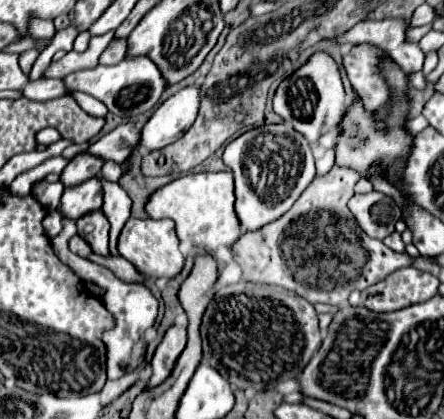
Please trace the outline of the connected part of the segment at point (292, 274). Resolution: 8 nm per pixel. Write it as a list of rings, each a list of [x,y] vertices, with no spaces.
[[[333,165],[327,175],[311,181],[291,211],[259,231],[243,233],[231,247],[233,259],[243,267],[243,279],[279,285],[309,303],[339,305],[347,301],[351,291],[363,291],[395,269],[411,267],[415,259],[409,253],[391,251],[383,241],[367,237],[347,211],[347,201],[359,179],[359,173]]]

